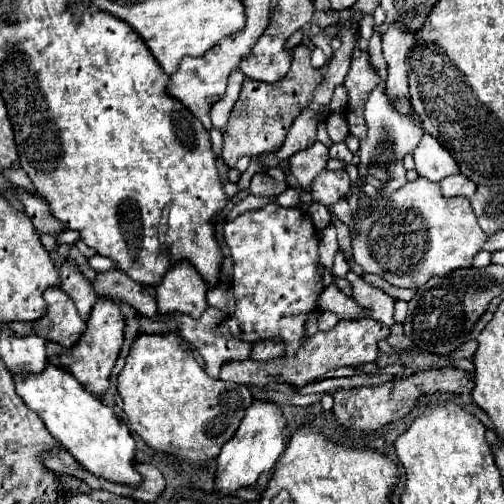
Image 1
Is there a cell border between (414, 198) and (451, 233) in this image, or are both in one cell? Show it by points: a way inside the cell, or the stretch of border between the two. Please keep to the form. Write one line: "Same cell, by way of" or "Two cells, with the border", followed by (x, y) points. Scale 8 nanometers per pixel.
Same cell, by way of (434, 214)

